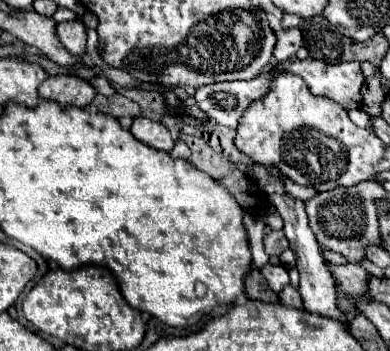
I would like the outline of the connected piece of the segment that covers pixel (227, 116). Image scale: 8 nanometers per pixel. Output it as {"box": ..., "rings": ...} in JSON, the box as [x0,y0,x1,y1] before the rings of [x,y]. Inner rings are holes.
{"box":[195,73,267,127],"rings":[[[261,73],[251,81],[225,81],[205,85],[195,91],[195,103],[215,123],[237,127],[239,117],[243,115],[247,105],[267,93],[267,81],[267,73]]]}

